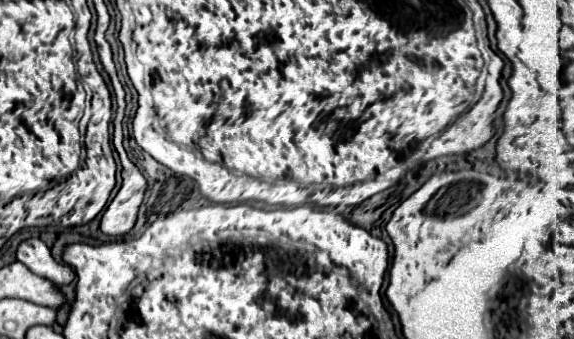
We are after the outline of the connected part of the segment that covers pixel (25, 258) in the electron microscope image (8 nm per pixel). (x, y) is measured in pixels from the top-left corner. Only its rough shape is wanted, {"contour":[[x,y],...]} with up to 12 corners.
{"contour":[[39,238],[23,240],[17,260],[59,286],[75,278]]}

